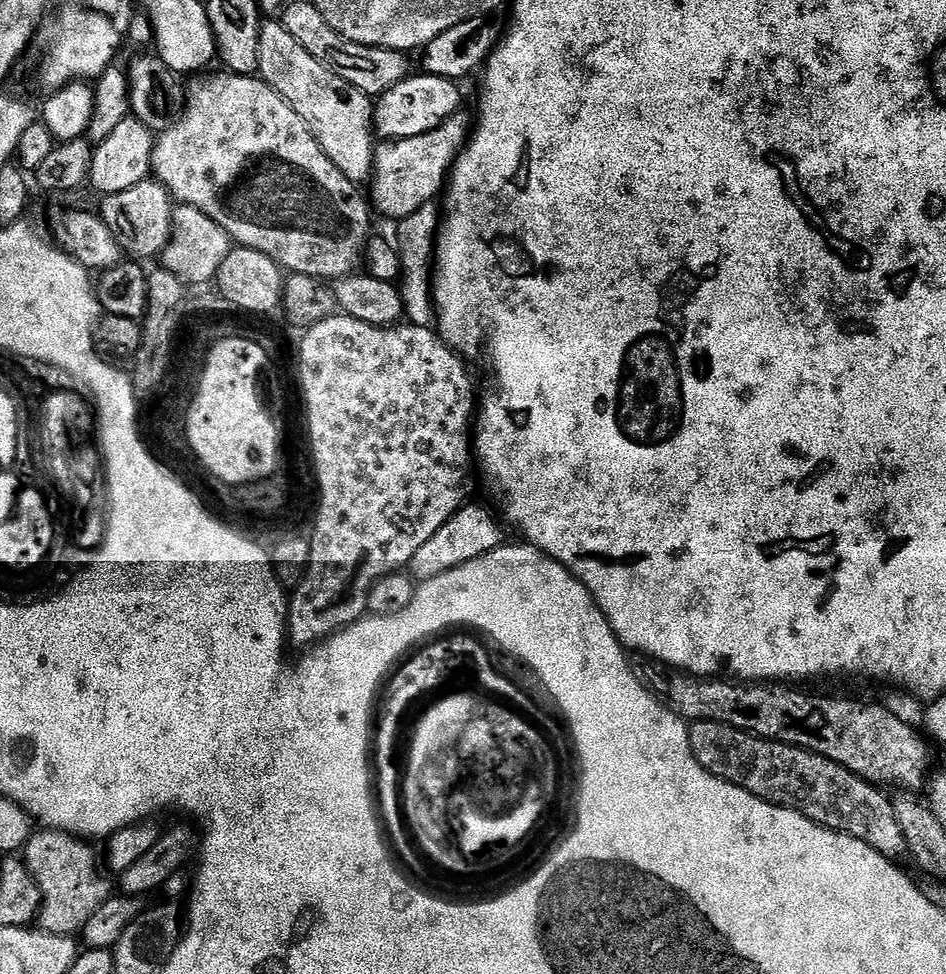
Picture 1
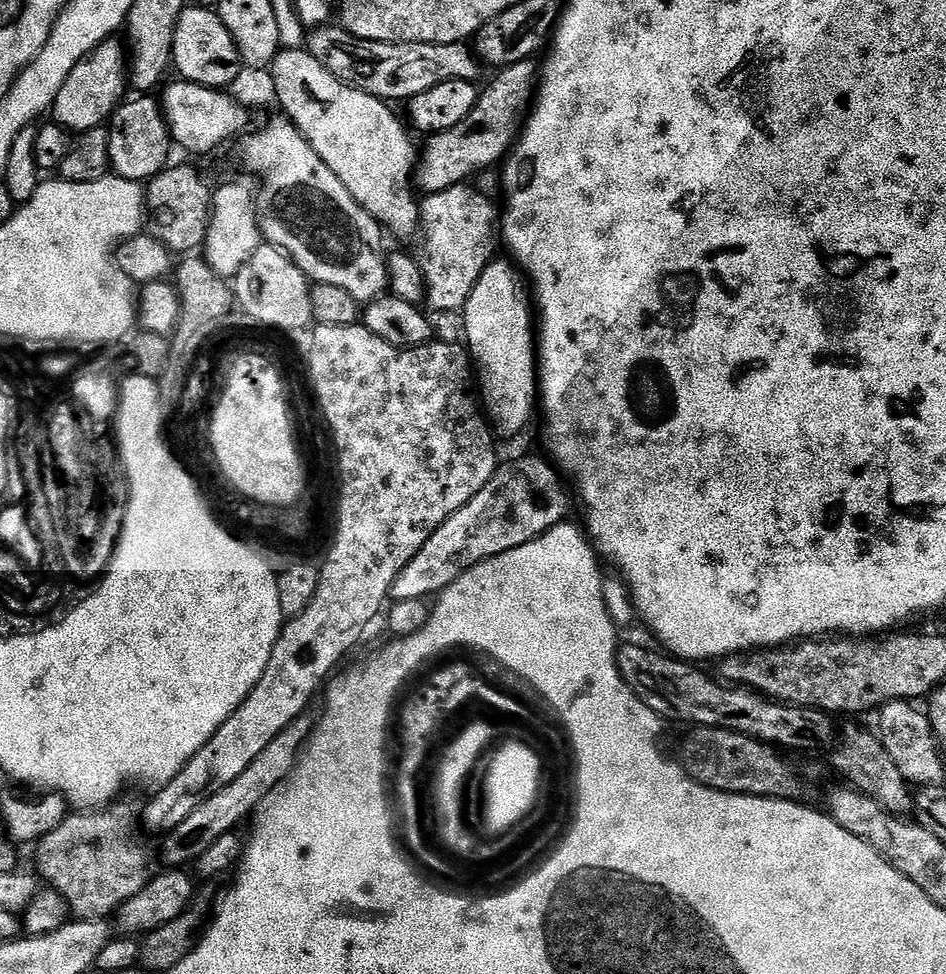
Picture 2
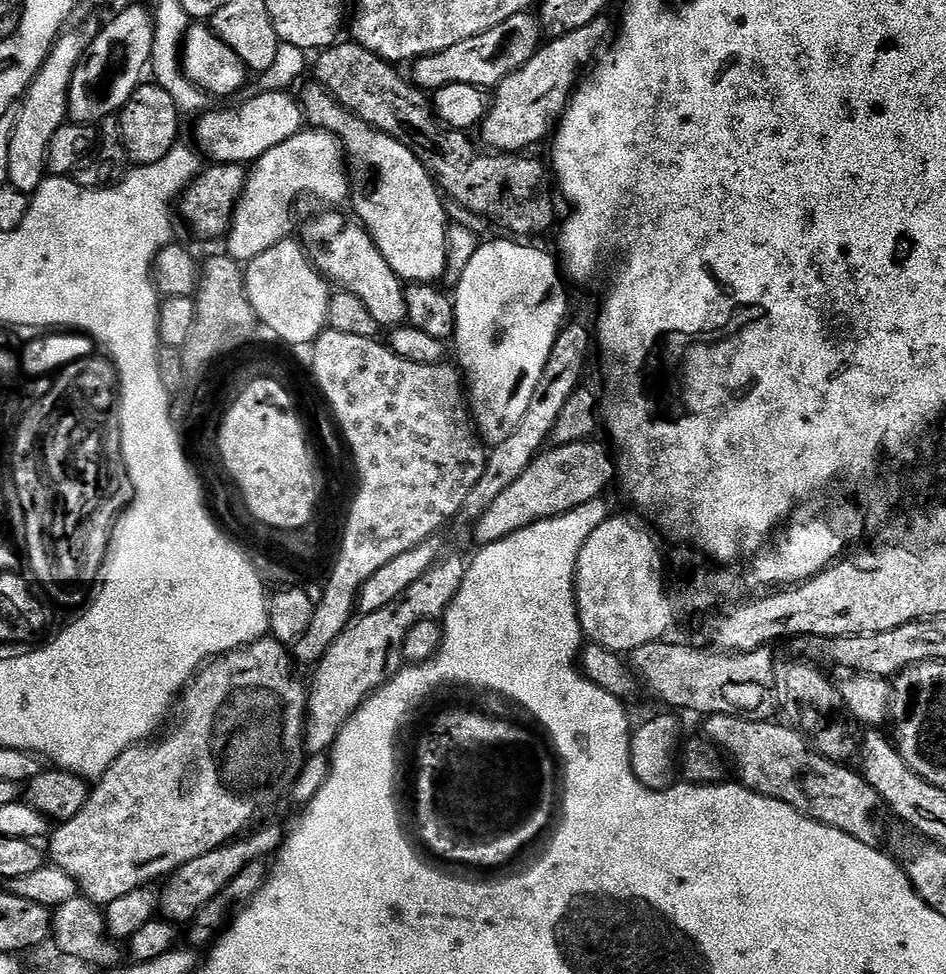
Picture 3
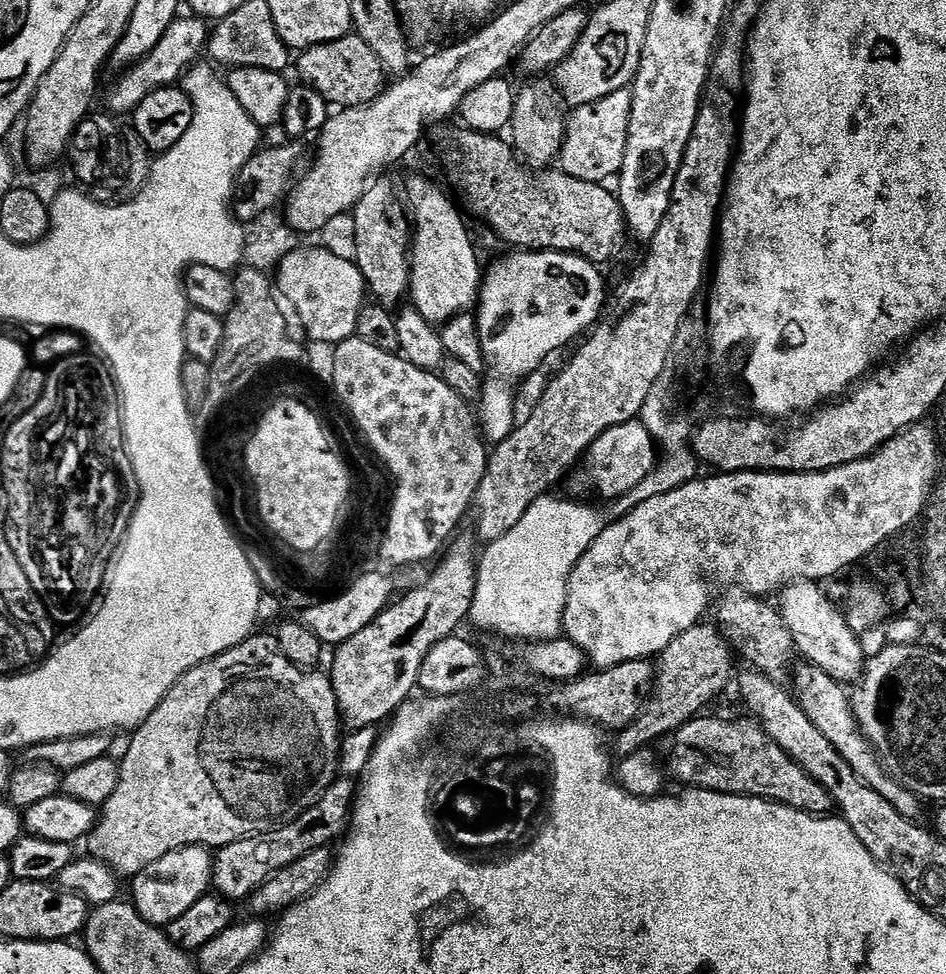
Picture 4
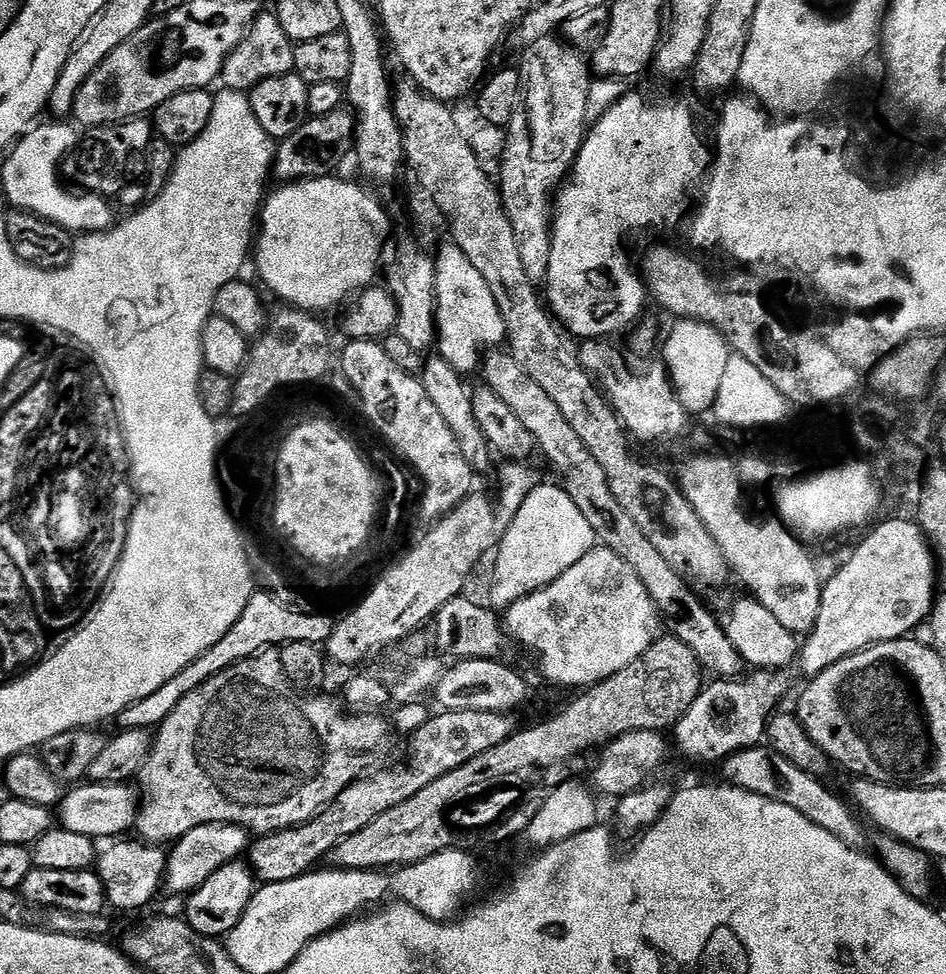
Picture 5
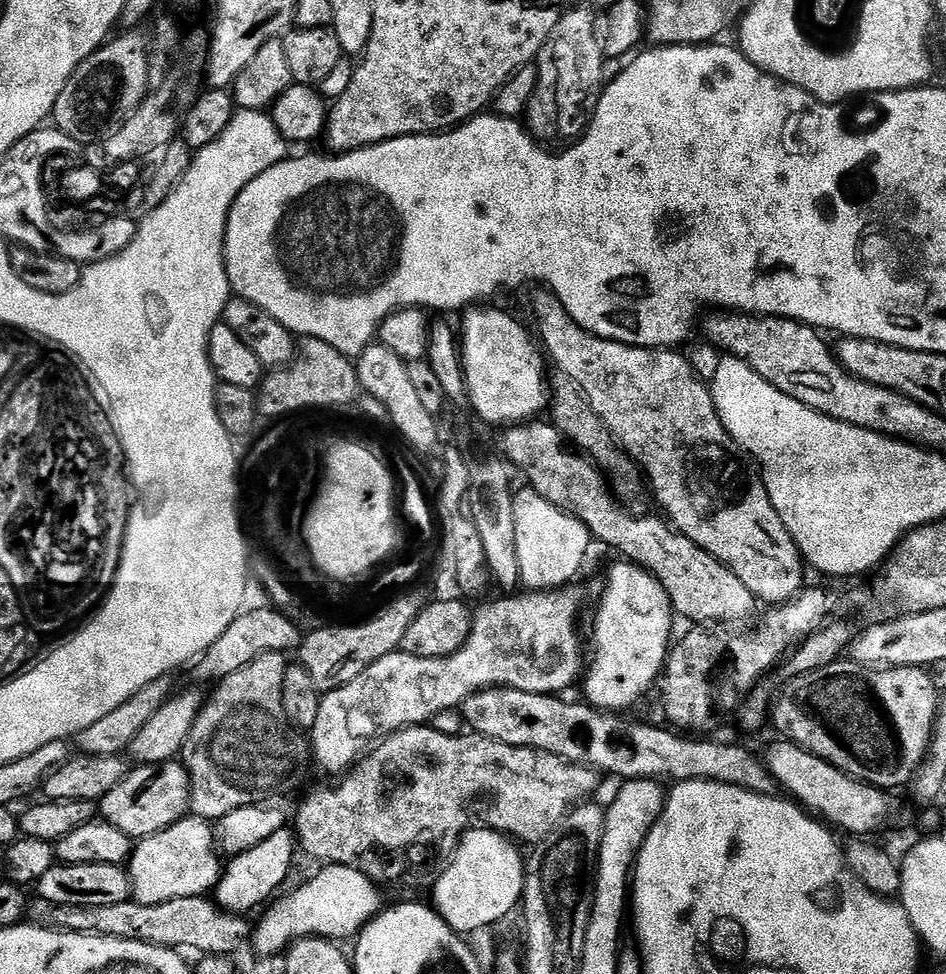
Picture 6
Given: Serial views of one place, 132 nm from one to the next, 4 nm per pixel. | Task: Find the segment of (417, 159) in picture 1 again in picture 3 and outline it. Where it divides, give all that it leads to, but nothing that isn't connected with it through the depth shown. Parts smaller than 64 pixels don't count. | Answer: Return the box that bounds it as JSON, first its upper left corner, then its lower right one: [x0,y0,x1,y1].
[478,18,609,154]

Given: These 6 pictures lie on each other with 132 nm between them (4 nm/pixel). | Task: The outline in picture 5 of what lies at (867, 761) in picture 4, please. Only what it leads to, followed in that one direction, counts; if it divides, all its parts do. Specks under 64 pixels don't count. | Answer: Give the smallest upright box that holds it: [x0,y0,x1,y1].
[718,594,802,673]

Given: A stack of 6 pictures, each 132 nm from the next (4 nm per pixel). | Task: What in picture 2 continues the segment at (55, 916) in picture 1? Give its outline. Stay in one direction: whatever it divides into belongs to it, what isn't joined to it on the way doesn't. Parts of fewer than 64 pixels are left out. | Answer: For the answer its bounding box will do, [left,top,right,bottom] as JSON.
[35,803,150,920]

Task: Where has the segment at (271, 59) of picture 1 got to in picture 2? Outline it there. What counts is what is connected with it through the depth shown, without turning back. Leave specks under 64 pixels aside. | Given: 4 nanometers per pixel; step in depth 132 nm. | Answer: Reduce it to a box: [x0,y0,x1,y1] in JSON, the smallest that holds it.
[270,50,420,237]

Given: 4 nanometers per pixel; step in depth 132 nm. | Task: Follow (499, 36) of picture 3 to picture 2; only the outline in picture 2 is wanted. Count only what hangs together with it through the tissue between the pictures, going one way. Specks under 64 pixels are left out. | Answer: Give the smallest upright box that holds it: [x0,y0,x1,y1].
[306,26,482,102]

